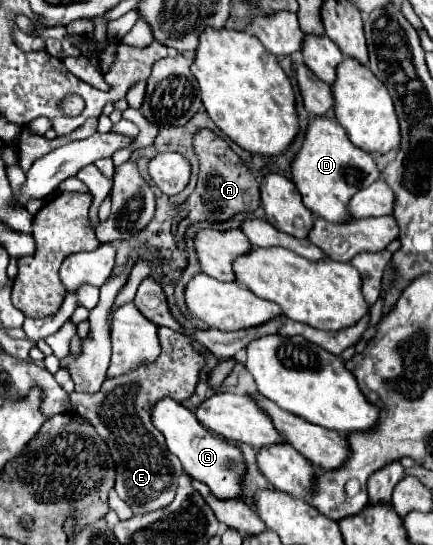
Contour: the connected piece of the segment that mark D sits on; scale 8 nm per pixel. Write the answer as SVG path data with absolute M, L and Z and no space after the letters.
M310 115L304 133L304 143L292 161L292 181L296 183L304 205L326 221L346 221L346 205L350 197L362 187L374 183L380 175L376 161L370 153L350 145L346 131L330 115Z

